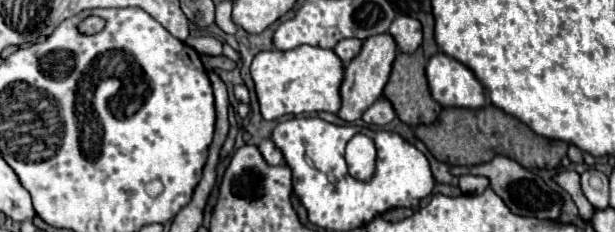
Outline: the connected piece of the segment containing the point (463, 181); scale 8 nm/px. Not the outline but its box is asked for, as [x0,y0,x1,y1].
[458,174,488,194]

